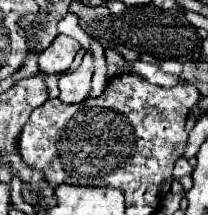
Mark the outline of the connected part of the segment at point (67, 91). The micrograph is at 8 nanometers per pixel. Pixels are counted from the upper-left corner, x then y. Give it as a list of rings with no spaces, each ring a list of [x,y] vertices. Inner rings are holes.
[[[81,44],[85,54],[83,60],[77,68],[65,72],[59,76],[59,100],[65,104],[79,104],[89,96],[91,90],[91,78],[93,78],[93,54],[91,54],[91,44]]]

